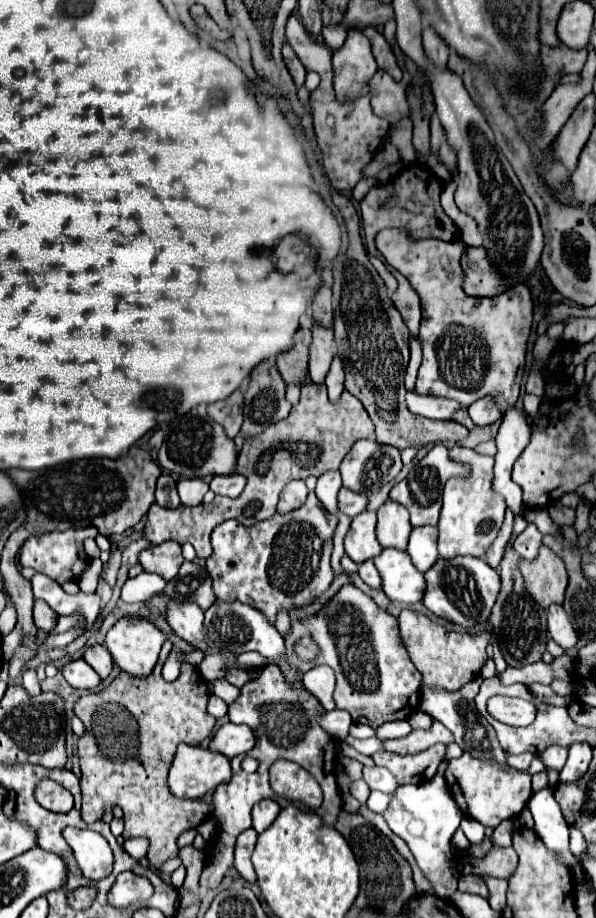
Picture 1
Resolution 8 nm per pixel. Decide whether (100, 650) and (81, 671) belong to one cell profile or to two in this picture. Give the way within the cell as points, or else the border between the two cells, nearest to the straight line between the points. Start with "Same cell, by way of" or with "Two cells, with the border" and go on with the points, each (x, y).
Two cells, with the border (83, 658), (86, 660), (86, 663), (88, 663), (88, 665), (90, 665), (90, 667), (92, 667), (92, 669), (94, 669), (94, 671), (103, 680)

